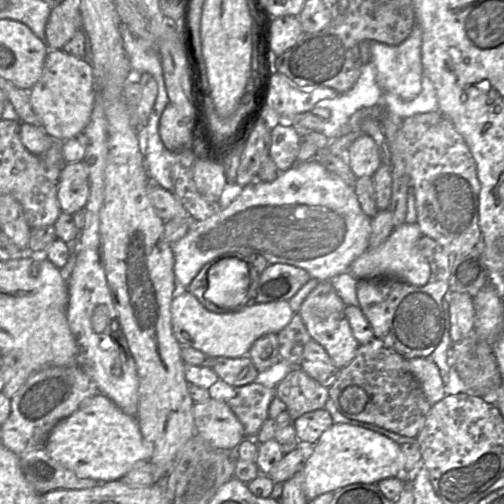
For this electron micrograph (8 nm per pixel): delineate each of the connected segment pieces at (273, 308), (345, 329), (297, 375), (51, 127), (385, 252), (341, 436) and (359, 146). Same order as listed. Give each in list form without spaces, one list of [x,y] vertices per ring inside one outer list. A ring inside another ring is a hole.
[[[188,290],[179,293],[171,302],[172,329],[181,346],[191,346],[214,358],[248,355],[255,340],[268,333],[278,334],[294,314],[286,300],[250,303],[240,310],[216,313],[206,309]]]
[[[321,281],[303,301],[298,313],[311,338],[322,345],[332,362],[339,369],[347,366],[355,357],[360,343],[354,337],[345,314],[346,304],[330,281]]]
[[[300,368],[292,370],[275,388],[276,396],[287,406],[292,421],[303,414],[324,409],[329,388],[322,386]]]
[[[50,49],[42,75],[29,90],[32,108],[41,121],[41,127],[54,140],[66,141],[84,133],[96,98],[96,76],[92,64],[85,58],[70,55],[62,49]]]
[[[402,223],[377,248],[371,248],[361,254],[349,267],[349,272],[358,280],[387,278],[399,280],[415,286],[424,286],[431,275],[430,265],[417,247],[417,241],[423,236],[418,223]]]
[[[333,423],[314,444],[311,456],[303,466],[305,494],[308,501],[350,484],[375,483],[390,477],[409,481],[404,475],[405,458],[401,445],[372,430],[345,424]]]
[[[366,134],[355,139],[348,152],[349,166],[357,178],[373,176],[382,164],[374,140]]]

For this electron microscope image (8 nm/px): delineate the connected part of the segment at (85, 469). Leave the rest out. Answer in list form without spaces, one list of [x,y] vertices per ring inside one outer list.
[[[101,393],[85,400],[77,411],[59,422],[48,435],[44,448],[79,477],[105,483],[121,480],[137,465],[149,462],[153,455],[153,445],[144,439],[137,417],[126,414]]]

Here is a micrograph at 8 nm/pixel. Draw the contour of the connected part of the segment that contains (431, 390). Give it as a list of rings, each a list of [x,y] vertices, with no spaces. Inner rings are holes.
[[[430,357],[408,359],[409,369],[419,381],[428,402],[433,406],[444,398],[444,384],[440,370]]]

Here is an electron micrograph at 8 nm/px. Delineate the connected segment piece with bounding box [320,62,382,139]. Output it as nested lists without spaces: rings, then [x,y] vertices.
[[[371,62],[364,64],[355,85],[333,99],[320,100],[320,106],[330,110],[329,118],[323,120],[323,133],[328,139],[339,136],[340,129],[361,108],[373,107],[380,102],[382,90],[376,82],[375,67]]]

